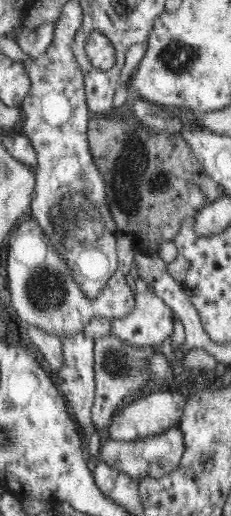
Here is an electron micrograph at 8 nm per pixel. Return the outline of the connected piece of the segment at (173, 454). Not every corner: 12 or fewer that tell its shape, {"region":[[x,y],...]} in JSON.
{"region":[[179,425],[136,441],[106,440],[101,460],[135,480],[178,467]]}

